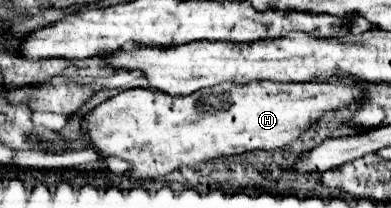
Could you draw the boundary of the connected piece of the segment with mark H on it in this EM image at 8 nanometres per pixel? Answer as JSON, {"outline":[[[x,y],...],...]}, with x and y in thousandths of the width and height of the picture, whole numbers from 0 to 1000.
{"outline":[[[558,404],[547,423],[506,433],[486,462],[440,462],[389,423],[338,423],[261,490],[235,548],[215,558],[210,615],[230,692],[261,760],[302,750],[338,788],[327,846],[404,856],[425,846],[460,798],[501,798],[527,769],[624,740],[639,721],[706,721],[767,663],[788,615],[829,567],[844,529],[870,529],[931,481],[936,433],[905,404]]]}

